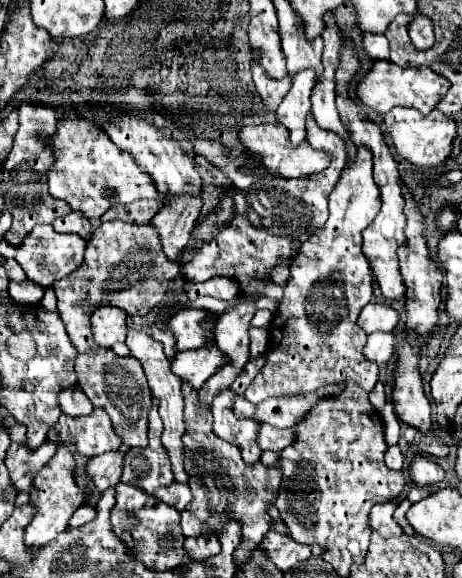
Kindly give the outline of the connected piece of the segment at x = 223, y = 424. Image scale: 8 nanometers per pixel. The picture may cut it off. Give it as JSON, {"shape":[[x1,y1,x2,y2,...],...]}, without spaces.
{"shape":[[224,388,220,394,216,394,212,402,212,414,214,414,214,432,218,438,232,442,240,448,242,458,248,464,254,464,260,460,260,446,258,446,258,432,260,422,256,420,240,420,232,414,236,392,230,388]]}

